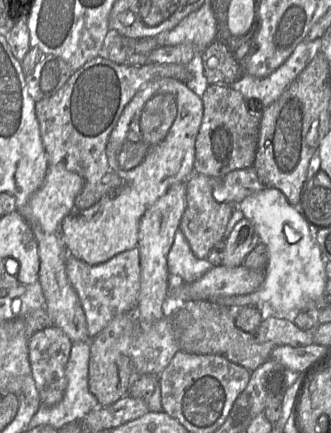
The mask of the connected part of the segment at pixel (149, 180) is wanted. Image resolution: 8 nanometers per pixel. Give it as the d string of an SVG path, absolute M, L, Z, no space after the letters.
M162 78L142 88L128 103L110 134L106 156L109 166L123 180L115 196L106 196L85 210L67 215L60 228L68 253L89 265L104 263L121 252L138 246L138 230L145 211L166 194L171 185L186 182L194 173L195 142L203 118L203 101L185 83Z

